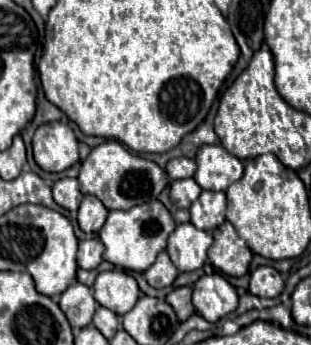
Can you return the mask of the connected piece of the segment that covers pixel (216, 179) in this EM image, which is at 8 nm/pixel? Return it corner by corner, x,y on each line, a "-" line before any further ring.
203,145
195,155
195,163
197,163
197,171
193,179
199,183
201,189
207,191
225,191
231,183
235,183
243,175
243,161
229,155
221,145

